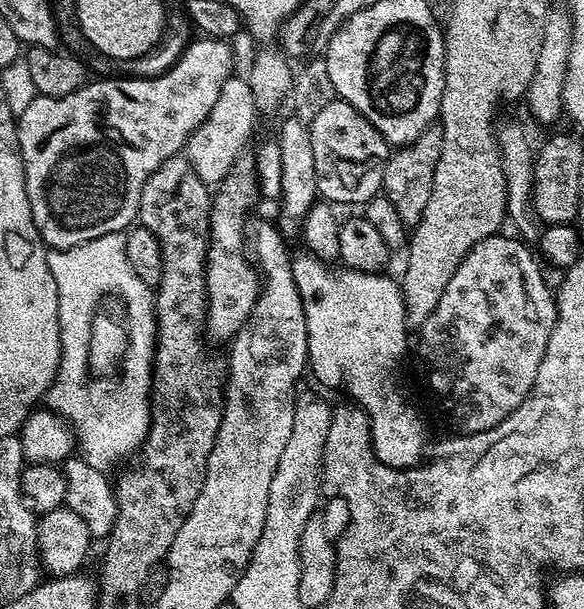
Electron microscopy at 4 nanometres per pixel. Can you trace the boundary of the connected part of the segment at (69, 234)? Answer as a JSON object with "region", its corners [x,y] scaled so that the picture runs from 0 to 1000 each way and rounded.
{"region":[[[365,61],[334,64],[313,82],[307,99],[272,126],[163,130],[110,159],[68,159],[63,156],[57,163],[57,169],[50,169],[50,176],[43,176],[43,182],[31,187],[33,251],[39,258],[50,340],[57,346],[57,366],[82,411],[132,406],[152,392],[166,392],[173,386],[209,383],[236,358],[241,314],[248,307],[248,294],[255,294],[255,287],[262,287],[262,281],[269,281],[269,274],[276,274],[276,268],[283,268],[283,261],[305,253],[318,240],[320,230],[327,227],[327,218],[337,215],[337,209],[344,209],[344,202],[358,189],[358,182],[365,182],[365,169],[372,169],[372,163],[378,156],[378,143],[397,126],[401,113],[396,112],[402,107],[402,94],[389,74],[394,72],[387,66]]]}

